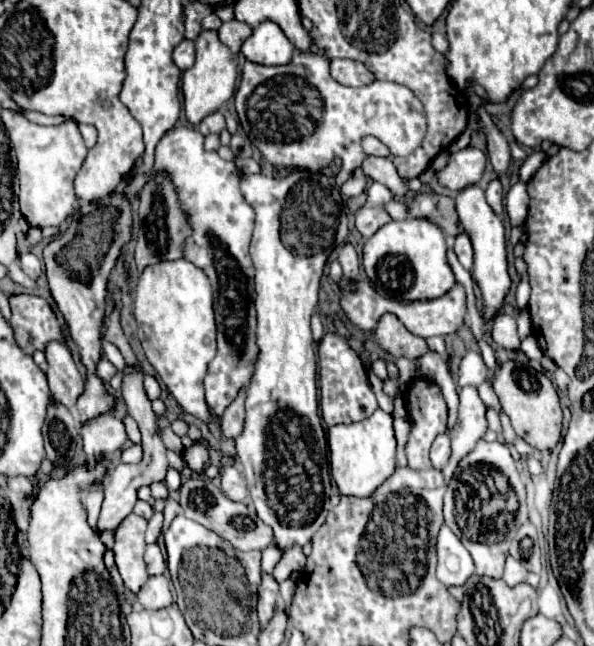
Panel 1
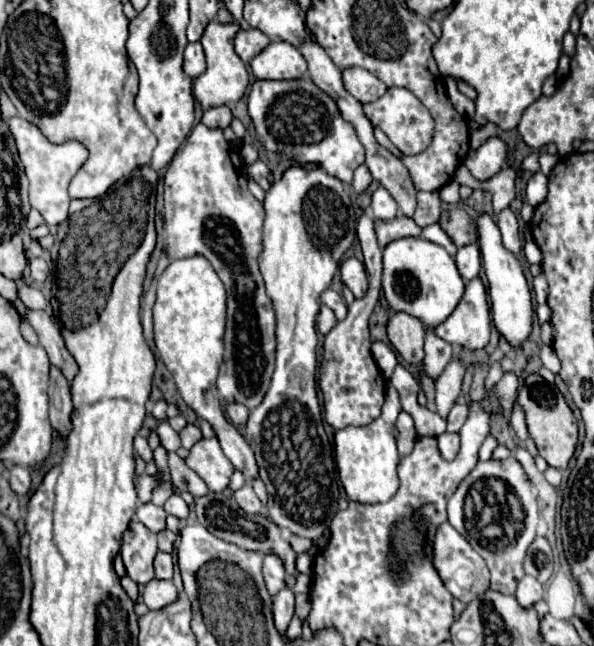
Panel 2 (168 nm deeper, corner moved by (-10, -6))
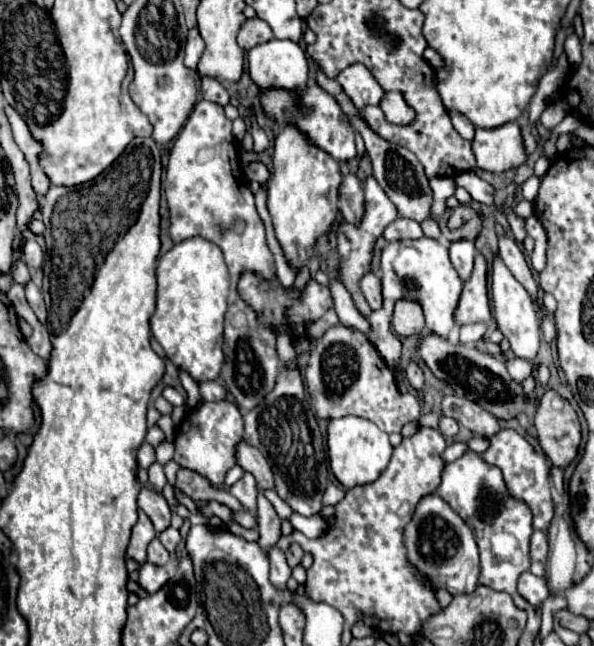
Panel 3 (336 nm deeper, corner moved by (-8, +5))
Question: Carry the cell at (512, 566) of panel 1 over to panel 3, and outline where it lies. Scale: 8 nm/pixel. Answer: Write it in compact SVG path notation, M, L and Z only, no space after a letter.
M531 571L521 573L517 589L519 589L519 595L525 601L529 601L531 605L535 605L535 607L539 607L549 597L549 589L547 589L545 577L537 577Z

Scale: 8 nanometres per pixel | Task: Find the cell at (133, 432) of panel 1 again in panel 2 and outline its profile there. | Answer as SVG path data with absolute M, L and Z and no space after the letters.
M137 436L137 438L135 438L135 450L137 450L137 454L139 454L145 462L151 462L151 460L153 460L153 450L149 448L149 444L147 444L147 440L145 440L143 436Z

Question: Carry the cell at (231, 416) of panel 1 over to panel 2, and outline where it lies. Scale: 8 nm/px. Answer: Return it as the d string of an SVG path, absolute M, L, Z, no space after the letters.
M231 402L231 404L227 404L227 408L225 408L225 414L227 414L227 418L229 418L229 422L231 422L231 424L239 426L239 424L245 424L245 422L247 422L249 410L247 410L243 404Z

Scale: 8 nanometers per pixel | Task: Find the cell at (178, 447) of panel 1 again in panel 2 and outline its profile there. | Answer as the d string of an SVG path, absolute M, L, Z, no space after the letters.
M161 422L157 426L157 434L161 438L161 444L167 452L175 452L177 448L181 448L181 440L179 440L179 434L167 424L167 422Z

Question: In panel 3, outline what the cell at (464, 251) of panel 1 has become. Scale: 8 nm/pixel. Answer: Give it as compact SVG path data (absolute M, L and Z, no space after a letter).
M461 239L461 241L453 241L449 245L449 257L451 257L451 263L453 267L457 269L459 277L463 281L469 279L471 271L473 271L473 259L475 259L475 245L473 241L467 241L467 239Z

